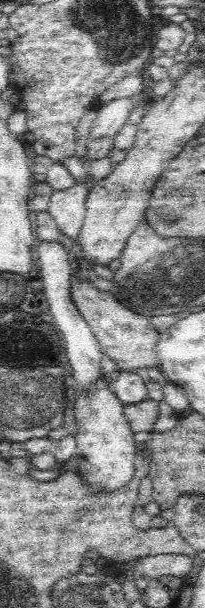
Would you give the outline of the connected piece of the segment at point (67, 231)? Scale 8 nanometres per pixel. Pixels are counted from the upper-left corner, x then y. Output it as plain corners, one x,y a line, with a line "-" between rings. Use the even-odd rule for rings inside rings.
89,174
89,180
87,180
85,184
82,184
81,182
76,182
75,186
71,186
71,188
67,190
55,191
55,194
51,196
51,200
48,204
48,211
49,214
51,214
51,216
53,217
53,219
55,219
55,223
57,223
57,226
59,227
59,230
62,232
63,235
67,235
73,238
79,236
84,224
84,218
86,214
85,202
89,194
89,188
91,188
91,183
92,178
90,178

